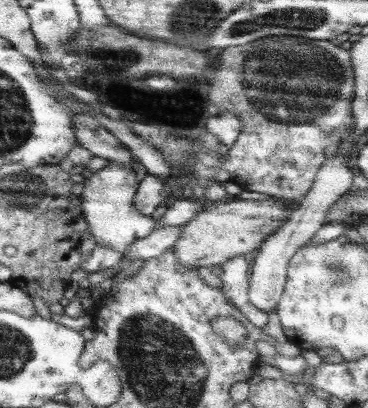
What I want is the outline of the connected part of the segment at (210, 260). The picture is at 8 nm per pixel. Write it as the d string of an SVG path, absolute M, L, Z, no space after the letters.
M282 200L230 201L208 204L198 215L180 226L180 236L172 244L172 256L178 266L185 269L204 267L211 269L232 257L249 257L258 249L262 240L280 228L296 204L283 207Z

